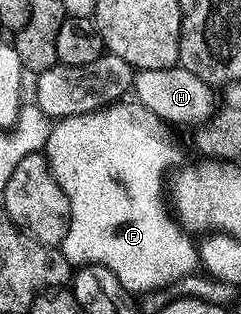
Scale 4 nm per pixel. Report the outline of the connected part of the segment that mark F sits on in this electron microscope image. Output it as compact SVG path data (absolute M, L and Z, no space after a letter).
M119 102L57 121L48 134L44 155L50 173L70 203L70 229L60 245L62 255L74 266L104 266L116 274L120 286L124 286L127 292L145 294L193 273L200 261L195 243L185 236L183 225L168 207L166 167L173 162L174 152L166 141L158 137L164 129L164 121L143 104L126 103Z

